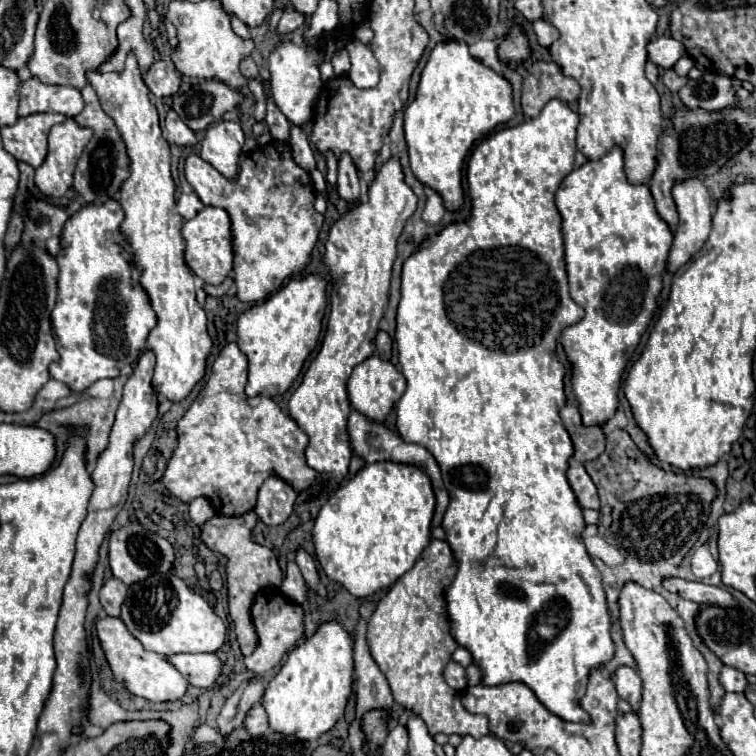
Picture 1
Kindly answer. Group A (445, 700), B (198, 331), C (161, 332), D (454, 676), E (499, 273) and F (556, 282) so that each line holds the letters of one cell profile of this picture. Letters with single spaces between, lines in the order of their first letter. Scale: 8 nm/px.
A
B C
D
E F

